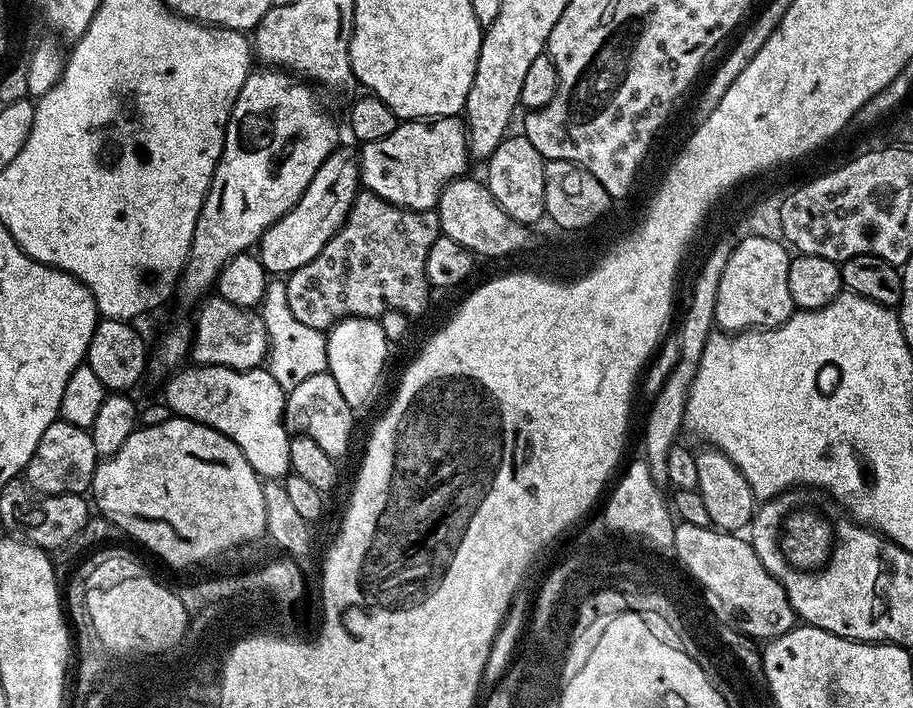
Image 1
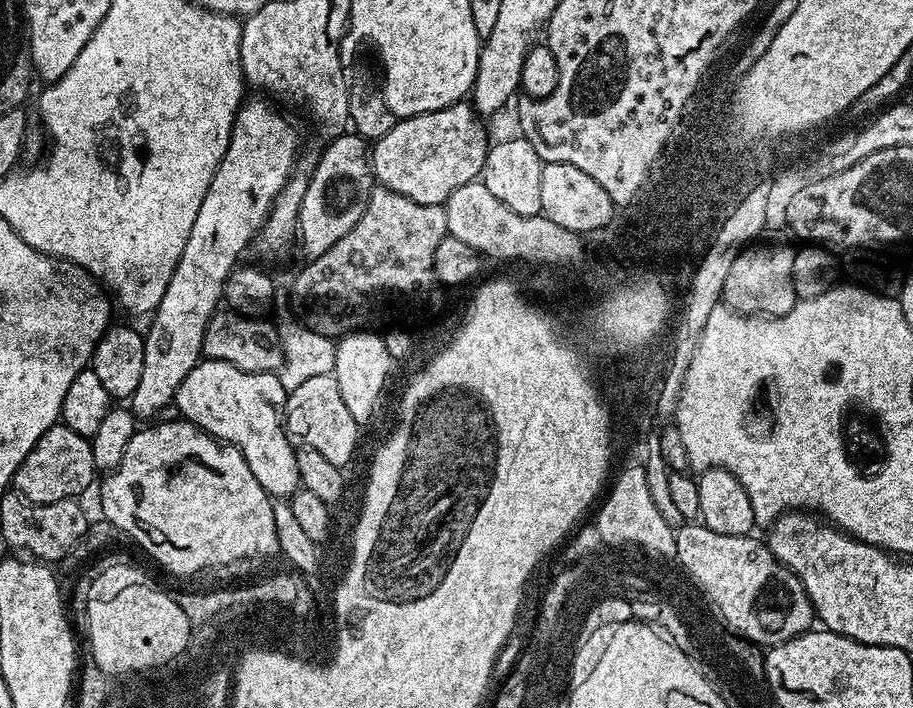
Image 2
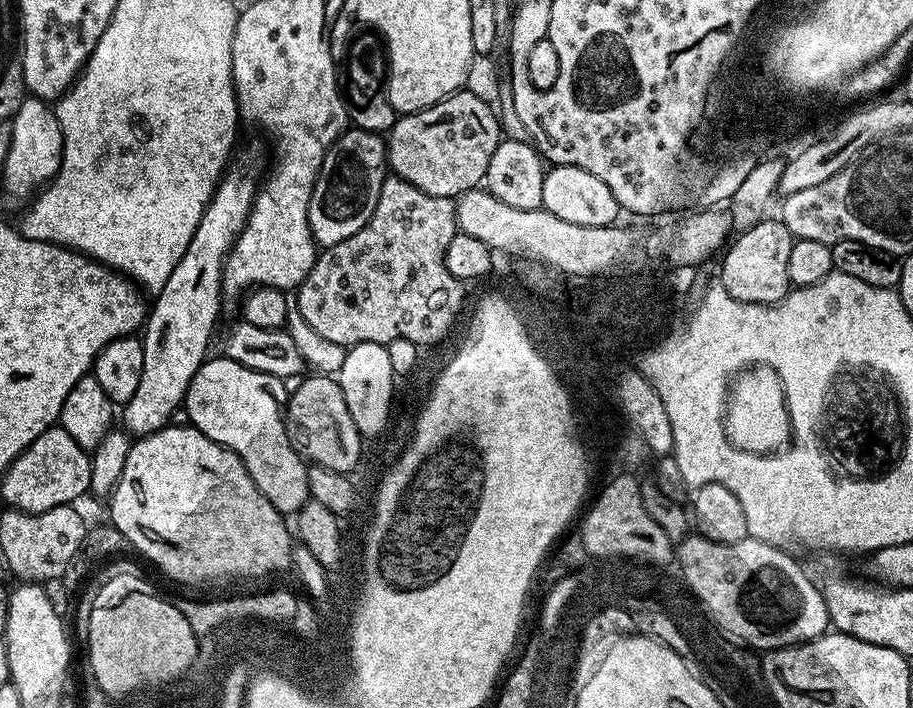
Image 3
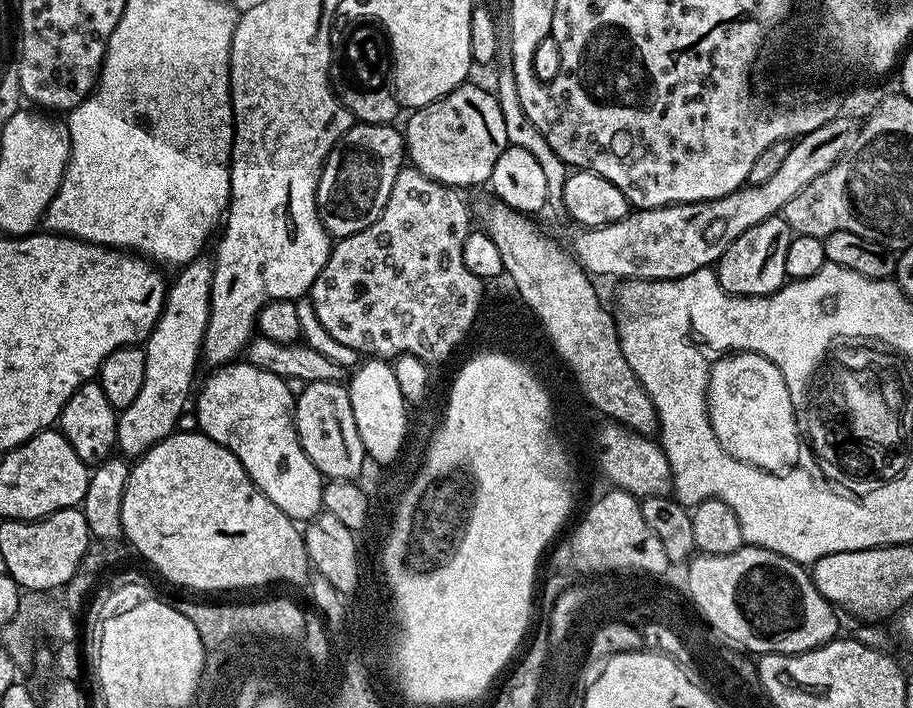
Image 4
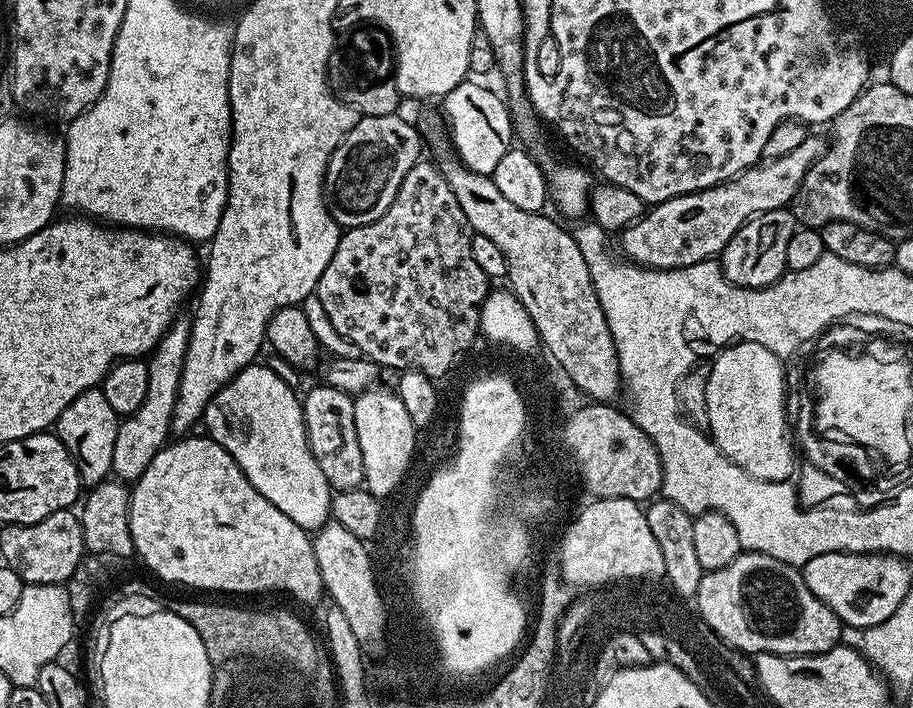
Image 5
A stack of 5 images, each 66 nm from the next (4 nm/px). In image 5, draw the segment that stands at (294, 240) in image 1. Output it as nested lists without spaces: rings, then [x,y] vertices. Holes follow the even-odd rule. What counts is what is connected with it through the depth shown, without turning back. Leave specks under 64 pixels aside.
[[[400,114],[361,116],[333,150],[324,175],[324,203],[334,222],[347,230],[382,218],[382,214],[390,210],[390,202],[394,202],[402,178],[410,174],[414,165],[421,163],[420,144],[422,148],[419,127],[413,121],[411,124],[403,120]]]

